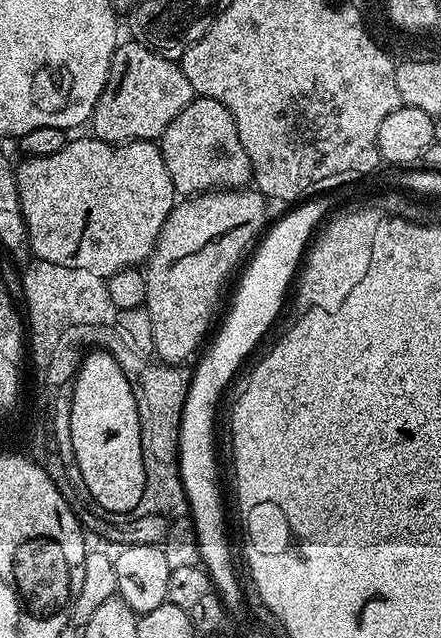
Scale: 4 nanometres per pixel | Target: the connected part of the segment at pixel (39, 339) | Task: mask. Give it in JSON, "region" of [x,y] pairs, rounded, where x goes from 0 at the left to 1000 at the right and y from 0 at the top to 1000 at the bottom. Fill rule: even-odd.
{"region":[[[77,408],[52,431],[52,466],[57,469],[57,506],[61,511],[61,538],[66,542],[66,563],[70,560],[82,580],[100,580],[120,563],[138,525],[156,513],[170,509],[229,509],[259,508],[268,484],[256,480],[256,469],[247,464],[243,442],[236,436],[211,431],[209,426],[172,420],[132,418],[129,414]]]}

